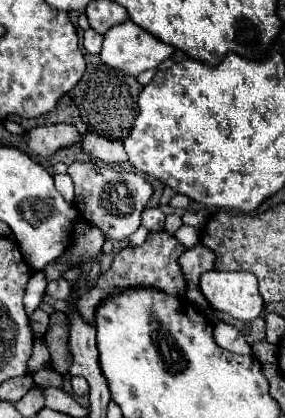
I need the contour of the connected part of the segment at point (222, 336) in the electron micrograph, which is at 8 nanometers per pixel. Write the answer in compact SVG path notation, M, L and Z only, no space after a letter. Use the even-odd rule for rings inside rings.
M217 322L213 328L213 338L215 342L235 354L251 354L251 346L245 342L245 338L241 336L241 332L225 322Z

